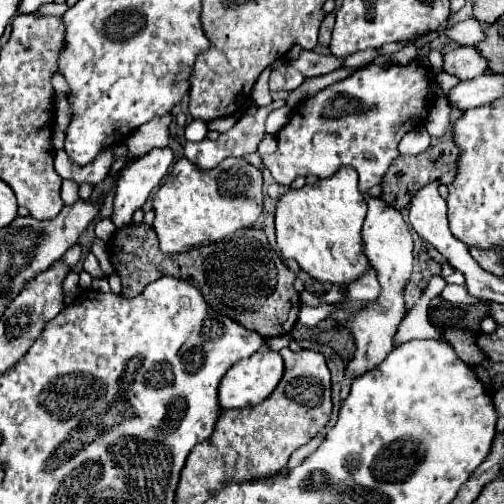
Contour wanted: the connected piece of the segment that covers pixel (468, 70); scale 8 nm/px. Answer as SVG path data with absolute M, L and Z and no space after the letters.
M466 46L450 50L442 58L442 70L458 76L460 80L470 80L486 72L486 62L482 62L482 58L478 58L478 54L474 54L474 50Z

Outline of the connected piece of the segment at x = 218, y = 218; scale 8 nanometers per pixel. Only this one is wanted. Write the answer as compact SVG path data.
M187 158L174 162L164 184L154 196L154 230L160 240L160 250L166 254L186 252L232 234L240 228L256 224L264 210L262 174L246 160L226 158L214 170L198 170Z

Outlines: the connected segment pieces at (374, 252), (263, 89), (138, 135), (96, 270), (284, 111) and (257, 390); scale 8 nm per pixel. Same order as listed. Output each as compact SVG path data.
M368 198L368 214L362 226L362 252L366 254L370 266L378 274L380 282L380 296L376 302L370 302L364 310L354 314L352 318L344 320L344 328L348 328L356 342L354 358L350 360L346 368L346 378L358 378L360 374L372 370L376 364L380 364L392 350L392 338L406 314L404 308L404 288L412 274L412 234L402 220L402 214L398 210L390 210L382 198Z
M273 66L267 67L254 84L250 97L253 97L257 107L267 106L272 103L272 96L269 89L269 77L272 70Z
M164 114L160 118L154 118L154 120L138 126L138 130L134 130L134 134L130 134L130 138L126 138L128 160L142 158L144 154L148 154L154 148L166 148L170 122L172 122L172 114Z
M88 254L88 256L86 256L86 260L84 260L84 270L86 270L92 278L106 278L106 274L100 270L98 260L94 258L94 254Z
M282 106L282 108L276 108L268 114L266 118L266 132L268 134L276 134L290 118L290 108L288 106Z
M258 350L250 358L242 360L242 362L236 362L234 366L228 368L228 372L224 374L224 378L218 386L218 404L220 404L220 408L226 410L226 408L244 408L244 406L260 404L262 400L266 400L272 394L272 390L280 382L282 374L284 374L284 362L282 362L278 352Z

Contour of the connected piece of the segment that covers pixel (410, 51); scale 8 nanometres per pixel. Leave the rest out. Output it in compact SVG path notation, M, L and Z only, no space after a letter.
M406 44L400 52L392 56L394 64L410 64L418 56L418 46L416 44Z

